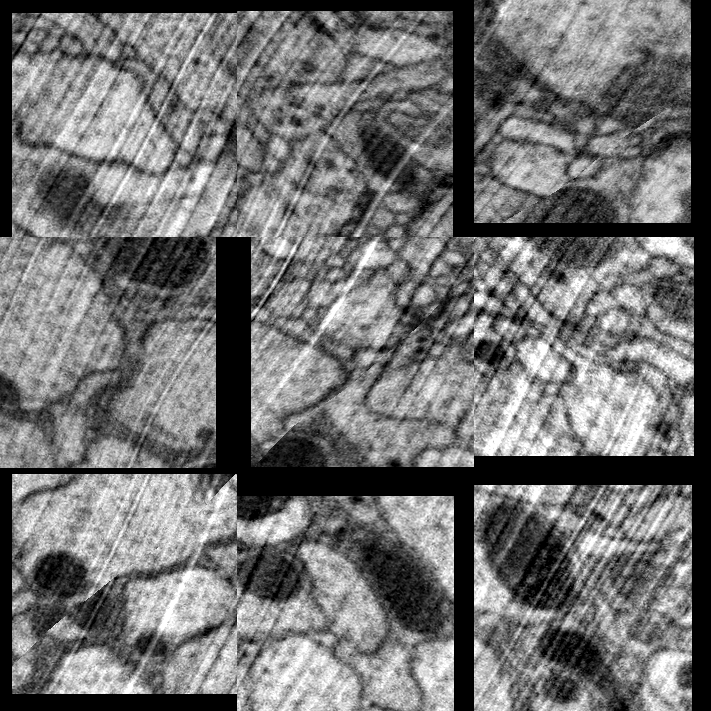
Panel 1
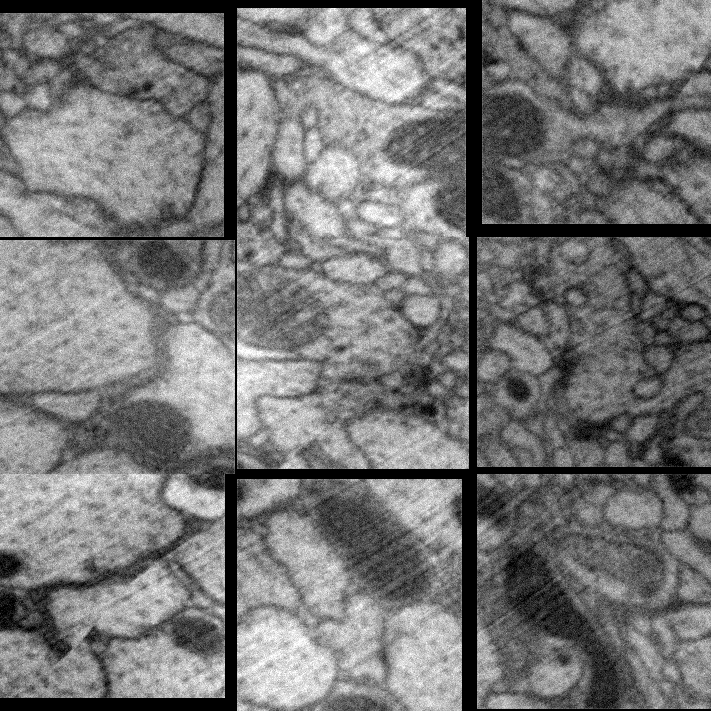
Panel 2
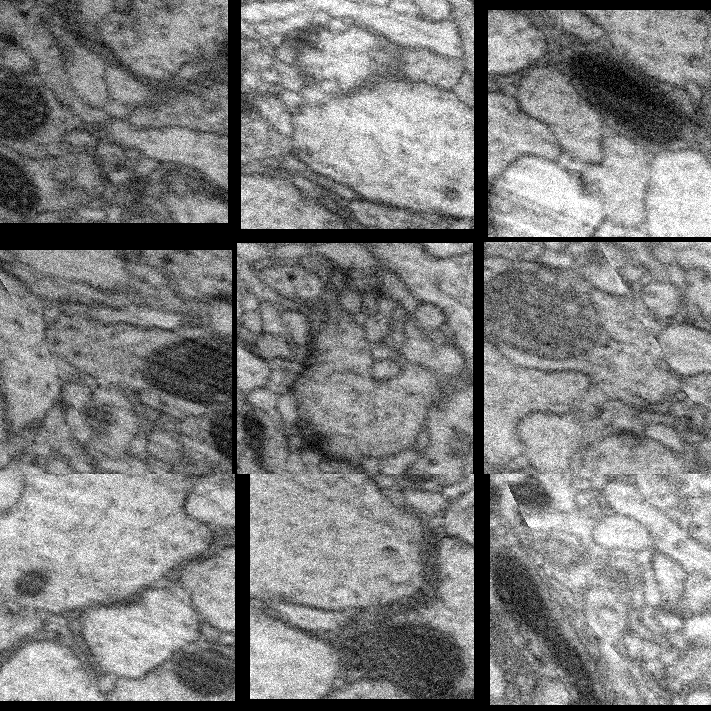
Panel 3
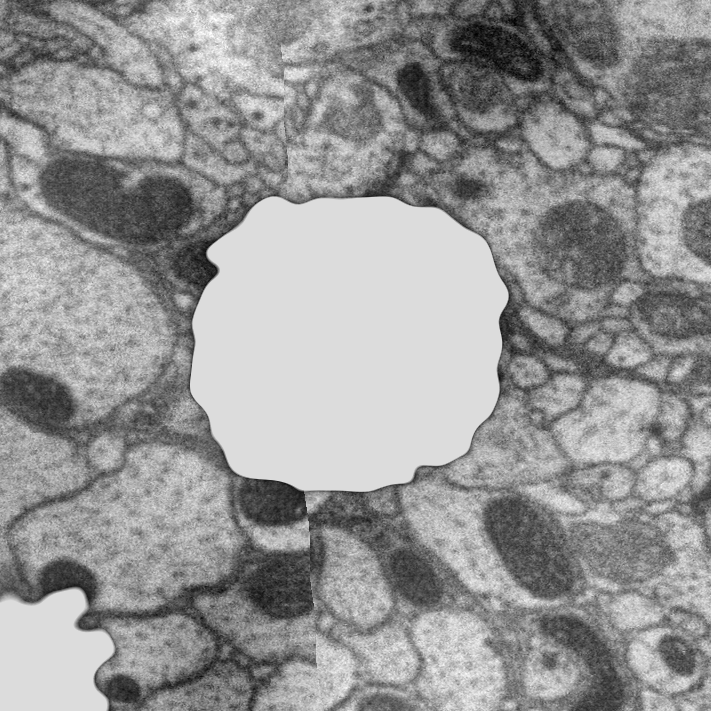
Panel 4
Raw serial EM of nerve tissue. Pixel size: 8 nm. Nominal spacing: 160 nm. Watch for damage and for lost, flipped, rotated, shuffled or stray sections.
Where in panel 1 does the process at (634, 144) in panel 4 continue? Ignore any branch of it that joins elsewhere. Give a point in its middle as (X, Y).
(515, 129)

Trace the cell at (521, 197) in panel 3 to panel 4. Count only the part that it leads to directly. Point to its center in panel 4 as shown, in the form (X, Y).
(303, 707)

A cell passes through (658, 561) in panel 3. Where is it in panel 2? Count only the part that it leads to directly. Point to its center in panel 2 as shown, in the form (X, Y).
(695, 588)

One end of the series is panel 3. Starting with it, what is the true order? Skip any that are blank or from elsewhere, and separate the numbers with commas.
3, 2, 1, 4

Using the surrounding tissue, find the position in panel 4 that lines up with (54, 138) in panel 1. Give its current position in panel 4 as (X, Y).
(76, 145)

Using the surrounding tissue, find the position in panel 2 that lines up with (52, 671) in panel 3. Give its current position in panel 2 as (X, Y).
(15, 649)

